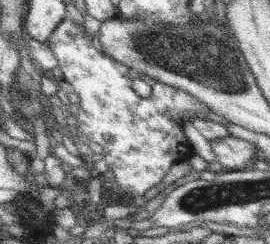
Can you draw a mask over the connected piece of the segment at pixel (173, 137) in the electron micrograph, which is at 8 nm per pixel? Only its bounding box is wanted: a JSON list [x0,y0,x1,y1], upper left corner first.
[47,19,210,201]

